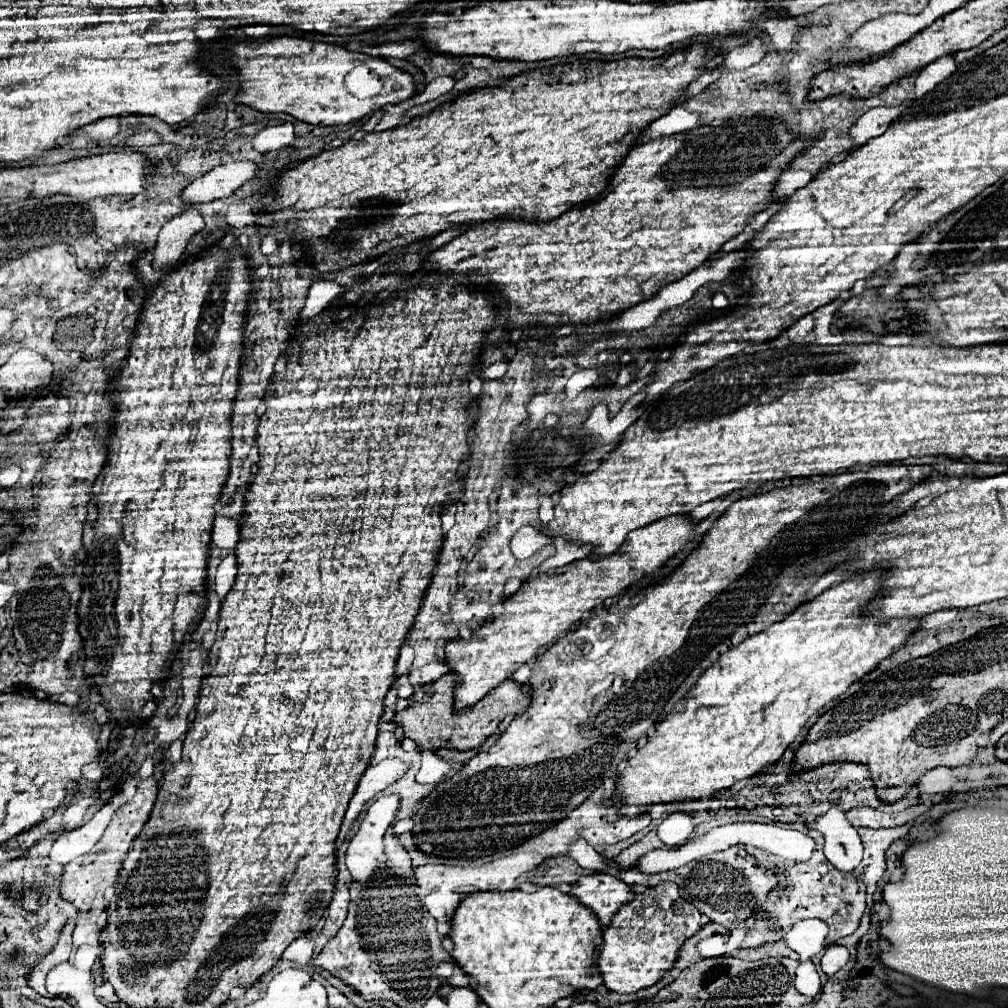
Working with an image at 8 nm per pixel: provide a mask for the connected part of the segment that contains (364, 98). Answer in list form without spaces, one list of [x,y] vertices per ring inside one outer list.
[[[278,36],[268,42],[246,42],[230,48],[230,64],[240,74],[240,94],[236,102],[248,104],[260,112],[286,112],[296,120],[308,124],[350,124],[368,116],[372,110],[382,110],[388,104],[400,104],[416,94],[416,82],[412,74],[394,68],[384,58],[370,58],[358,52],[350,52],[336,44],[314,42],[298,36]]]

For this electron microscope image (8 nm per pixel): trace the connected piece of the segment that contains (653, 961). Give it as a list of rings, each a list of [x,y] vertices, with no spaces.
[[[662,882],[640,892],[612,916],[610,926],[602,932],[602,944],[596,950],[596,968],[600,970],[604,986],[612,992],[632,994],[656,984],[672,968],[682,942],[698,930],[700,912],[680,896],[674,882]]]

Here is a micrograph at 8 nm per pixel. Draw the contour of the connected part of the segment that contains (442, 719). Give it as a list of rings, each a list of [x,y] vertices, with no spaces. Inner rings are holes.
[[[446,674],[436,682],[426,684],[418,692],[414,692],[414,696],[408,700],[408,706],[398,710],[394,716],[394,722],[404,728],[404,738],[414,740],[420,750],[428,748],[438,750],[442,746],[470,750],[480,746],[486,738],[490,738],[504,718],[514,718],[524,714],[532,702],[530,692],[524,692],[524,684],[518,684],[514,680],[504,680],[498,688],[490,690],[474,706],[466,710],[456,710],[454,688],[456,688],[456,674]]]

